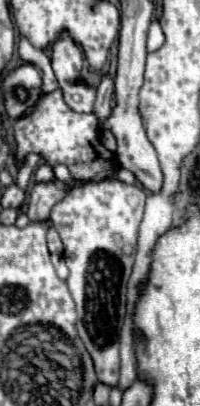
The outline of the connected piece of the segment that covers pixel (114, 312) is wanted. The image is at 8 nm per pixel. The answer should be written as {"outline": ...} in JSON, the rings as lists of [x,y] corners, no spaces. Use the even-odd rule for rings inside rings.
{"outline":[[[118,179],[84,183],[72,187],[68,195],[54,205],[52,225],[64,243],[64,261],[70,269],[68,287],[76,299],[78,335],[94,359],[98,381],[114,387],[120,369],[120,327],[126,315],[126,285],[136,257],[138,227],[144,217],[146,193],[138,185],[126,185]]]}

